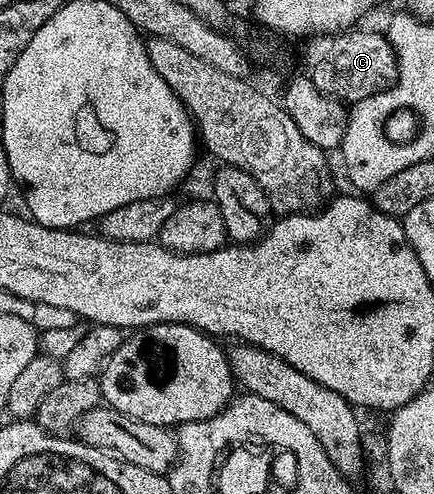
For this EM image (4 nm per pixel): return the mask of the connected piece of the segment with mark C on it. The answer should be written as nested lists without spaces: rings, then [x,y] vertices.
[[[353,28],[335,35],[329,41],[326,54],[313,63],[310,71],[312,83],[319,91],[350,104],[395,86],[399,78],[396,54],[387,35],[381,31],[378,33],[360,29]]]

